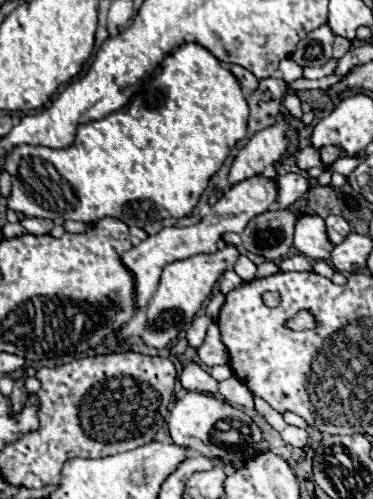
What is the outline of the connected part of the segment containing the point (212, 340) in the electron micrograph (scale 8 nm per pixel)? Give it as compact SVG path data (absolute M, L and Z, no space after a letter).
M212 324L208 328L208 334L206 334L206 340L200 348L196 348L196 354L198 358L206 364L206 366L216 366L216 364L226 364L228 362L228 350L226 346L222 344L222 340L218 338L220 332L218 332L218 326Z

